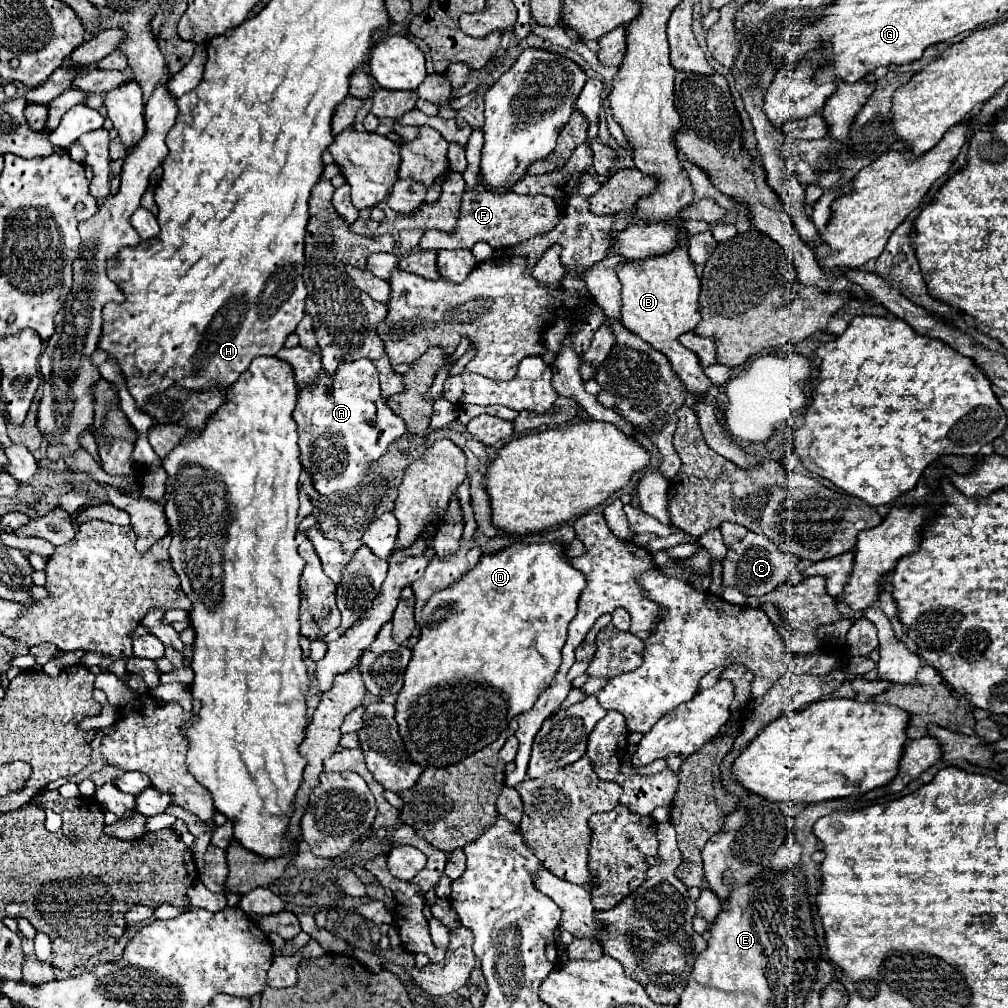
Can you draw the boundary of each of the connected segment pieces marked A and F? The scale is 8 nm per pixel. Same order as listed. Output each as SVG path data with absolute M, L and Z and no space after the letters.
M366 358L338 366L336 378L322 372L318 386L300 390L294 410L298 424L298 446L304 470L314 474L314 486L322 496L356 488L372 462L376 462L396 438L406 434L406 422L380 398L378 372Z
M476 186L462 194L460 216L458 216L456 228L452 232L426 230L418 246L422 250L440 250L440 248L456 250L456 248L472 248L476 242L484 240L492 248L510 248L536 234L550 232L562 218L564 218L564 212L558 208L554 198L550 196L492 192L484 186Z

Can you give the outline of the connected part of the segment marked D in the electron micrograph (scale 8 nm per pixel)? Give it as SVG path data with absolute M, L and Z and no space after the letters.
M554 540L554 542L540 542L540 544L528 544L528 542L512 542L510 546L494 552L494 554L484 554L480 558L480 562L466 574L462 576L458 582L450 584L446 590L438 590L434 596L430 596L430 600L426 602L424 610L422 610L422 620L420 620L420 640L418 644L412 648L412 660L404 672L404 686L398 692L396 698L396 722L400 728L400 736L406 744L406 750L410 754L410 758L422 766L432 764L432 766L448 766L454 764L462 758L466 758L472 752L478 752L482 748L486 748L488 744L492 744L498 734L502 730L508 728L508 722L530 710L536 702L536 698L542 694L542 690L552 682L554 674L560 668L562 662L562 648L566 642L566 630L570 620L576 616L578 612L578 598L580 592L586 588L586 576L582 572L578 572L568 560L566 560L566 546L562 540Z

